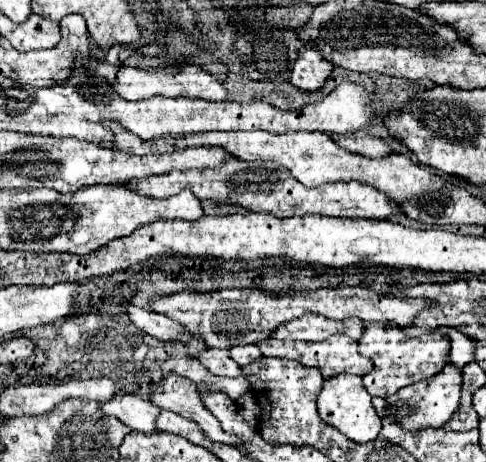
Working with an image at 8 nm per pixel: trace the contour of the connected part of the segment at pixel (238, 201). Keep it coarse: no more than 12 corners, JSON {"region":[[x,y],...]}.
{"region":[[227,159],[123,183],[277,217],[385,219],[399,207],[359,181],[303,187],[287,169]]}

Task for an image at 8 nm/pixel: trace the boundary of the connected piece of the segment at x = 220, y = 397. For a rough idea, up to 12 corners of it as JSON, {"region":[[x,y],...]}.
{"region":[[203,393],[203,405],[227,433],[249,439],[259,433],[225,393]]}

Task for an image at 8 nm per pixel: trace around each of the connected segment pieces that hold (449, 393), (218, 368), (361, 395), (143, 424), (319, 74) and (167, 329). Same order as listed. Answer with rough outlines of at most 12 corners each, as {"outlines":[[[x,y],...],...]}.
{"outlines":[[[451,361],[431,379],[387,399],[409,431],[443,427],[457,411],[461,371]],[[207,349],[195,357],[215,375],[241,375],[227,349]],[[357,375],[325,379],[317,409],[355,443],[381,433]],[[125,391],[99,403],[133,431],[155,431],[159,407]],[[305,45],[295,61],[291,83],[315,93],[333,65],[317,47]],[[125,305],[129,319],[159,341],[187,339],[165,315]]]}

